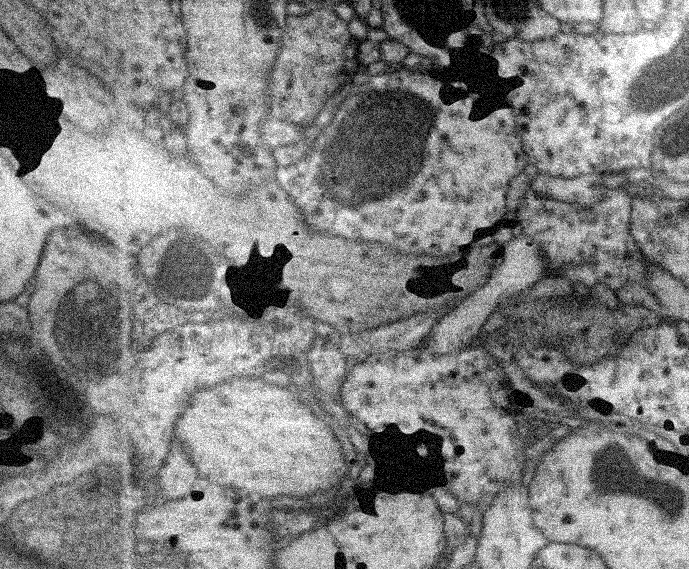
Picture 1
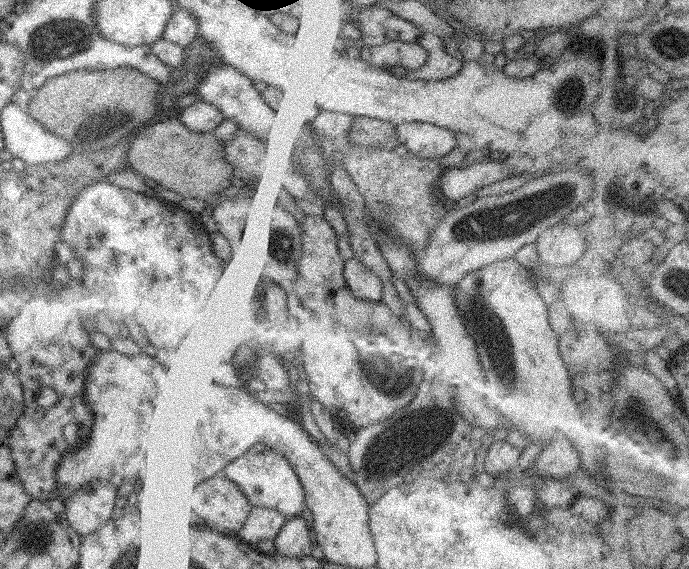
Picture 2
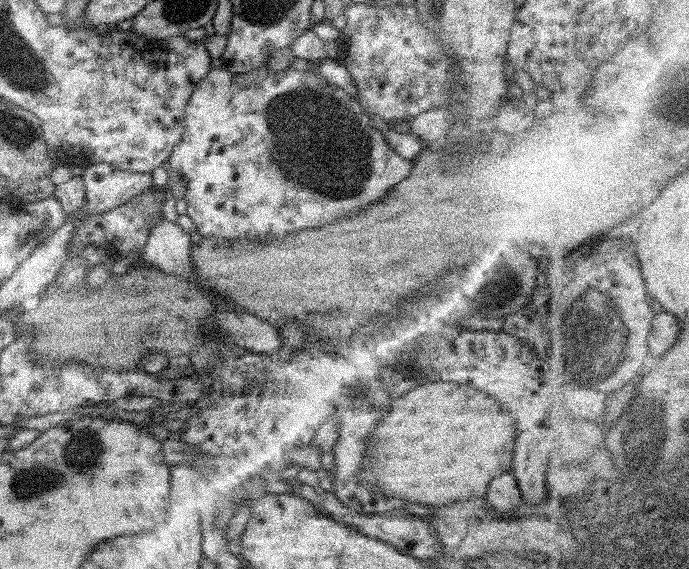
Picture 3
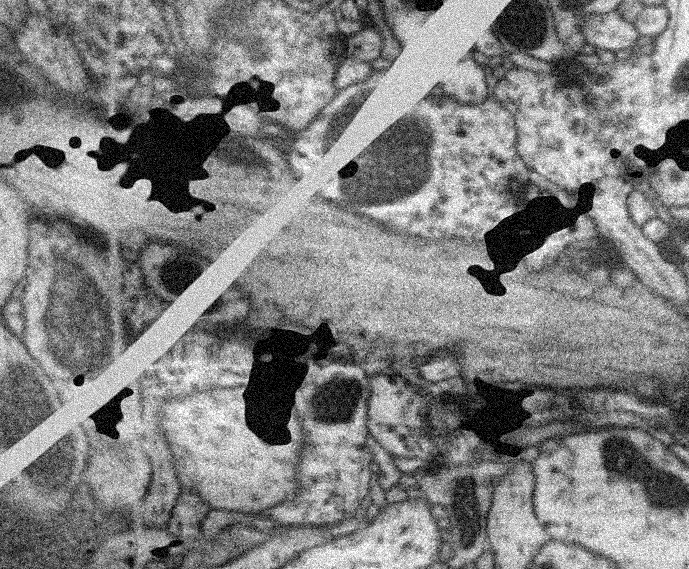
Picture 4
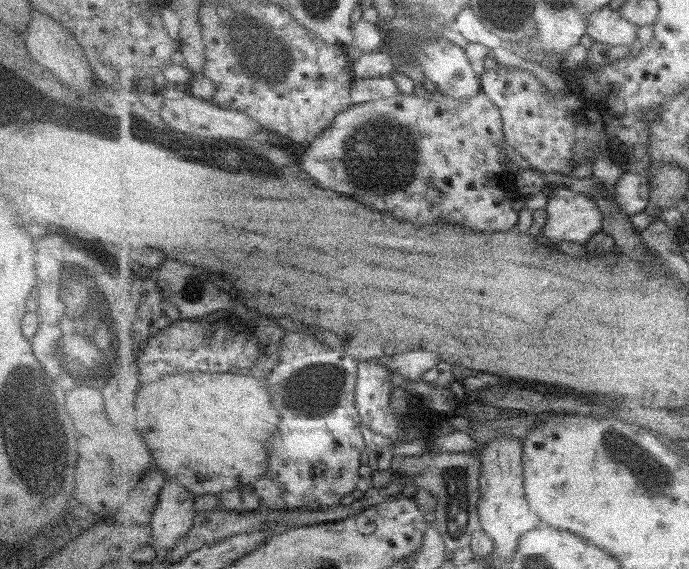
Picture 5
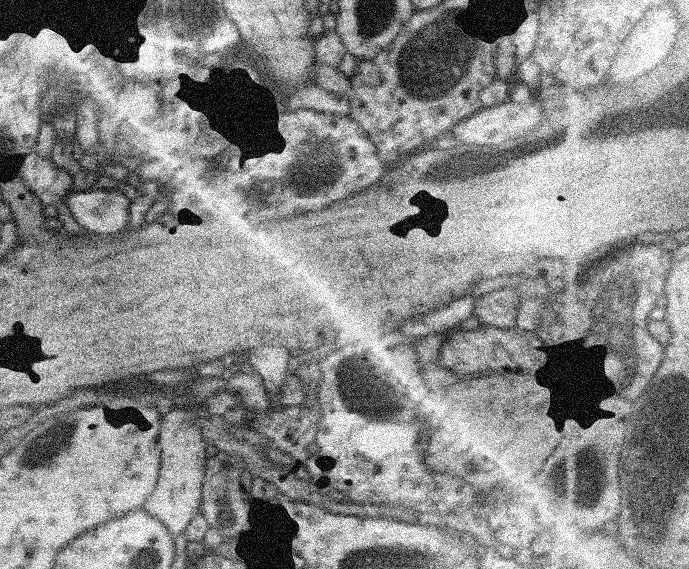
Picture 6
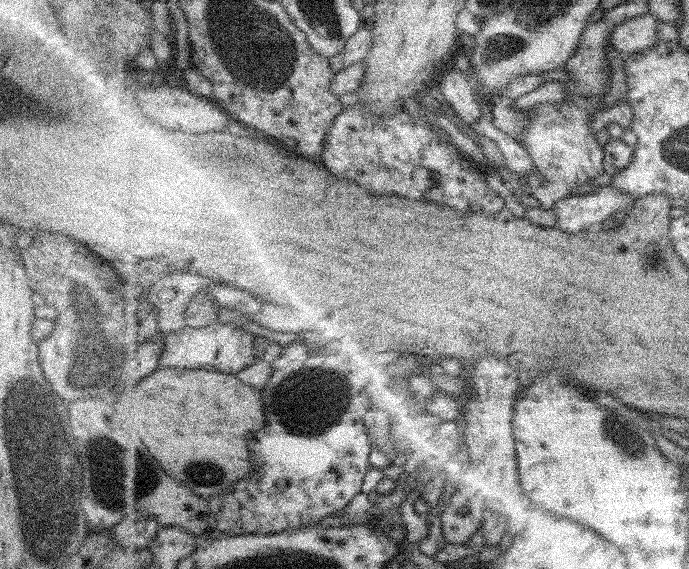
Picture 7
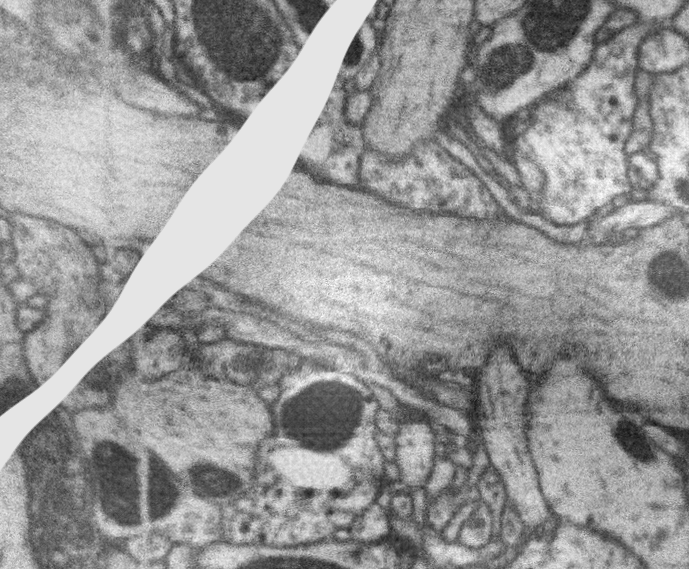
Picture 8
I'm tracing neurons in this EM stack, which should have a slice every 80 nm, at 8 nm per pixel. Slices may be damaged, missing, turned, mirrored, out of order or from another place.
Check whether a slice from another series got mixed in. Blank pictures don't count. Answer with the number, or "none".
2

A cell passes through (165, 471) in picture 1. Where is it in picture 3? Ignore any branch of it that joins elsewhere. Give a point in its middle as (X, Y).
(501, 495)

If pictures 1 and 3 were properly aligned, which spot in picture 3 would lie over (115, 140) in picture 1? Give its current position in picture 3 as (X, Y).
(581, 133)

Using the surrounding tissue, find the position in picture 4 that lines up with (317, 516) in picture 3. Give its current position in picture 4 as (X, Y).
(376, 522)

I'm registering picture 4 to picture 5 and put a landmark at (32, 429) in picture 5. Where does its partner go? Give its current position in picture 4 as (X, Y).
(25, 422)

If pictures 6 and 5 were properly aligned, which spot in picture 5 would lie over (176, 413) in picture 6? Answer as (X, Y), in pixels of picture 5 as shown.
(505, 420)

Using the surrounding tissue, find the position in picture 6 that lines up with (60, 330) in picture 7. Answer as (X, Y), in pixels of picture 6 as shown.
(640, 332)

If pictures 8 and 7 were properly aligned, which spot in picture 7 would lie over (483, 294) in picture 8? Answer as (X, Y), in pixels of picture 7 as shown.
(463, 277)

